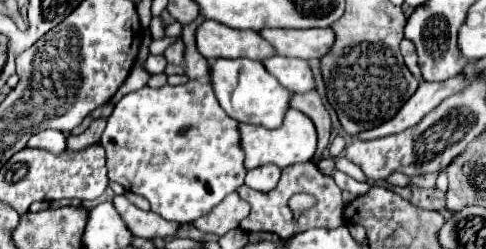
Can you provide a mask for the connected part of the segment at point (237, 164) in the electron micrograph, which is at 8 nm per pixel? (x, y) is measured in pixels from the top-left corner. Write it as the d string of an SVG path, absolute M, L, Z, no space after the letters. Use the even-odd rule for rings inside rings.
M188 80L180 86L144 86L138 92L126 94L114 106L100 144L106 150L108 178L124 186L128 192L144 196L152 204L152 212L178 224L192 224L220 204L228 194L238 192L238 188L244 186L248 172L244 166L238 122L222 112L210 84L198 80Z

